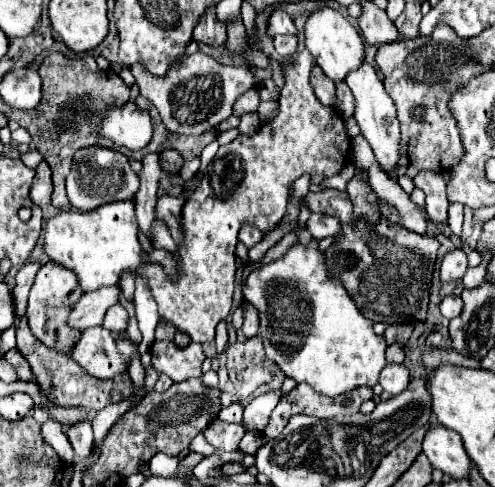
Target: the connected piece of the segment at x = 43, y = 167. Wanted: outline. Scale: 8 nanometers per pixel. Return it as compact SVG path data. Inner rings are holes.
M40 162L36 168L36 176L30 188L32 202L36 206L48 206L50 204L50 194L52 194L52 178L50 178L50 166L46 162Z

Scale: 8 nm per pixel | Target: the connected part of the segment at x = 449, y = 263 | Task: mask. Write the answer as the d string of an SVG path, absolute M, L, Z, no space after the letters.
M456 248L444 256L442 266L440 266L440 280L442 282L460 282L462 276L466 274L466 268L468 268L468 258L466 258L464 250Z

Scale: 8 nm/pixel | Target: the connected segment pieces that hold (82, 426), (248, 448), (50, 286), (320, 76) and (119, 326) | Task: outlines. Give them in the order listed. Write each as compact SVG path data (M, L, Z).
M80 420L72 426L68 426L66 434L68 434L68 440L74 448L74 454L78 454L80 458L88 458L92 454L94 434L92 434L92 424L88 420Z
M246 432L244 438L240 440L240 450L246 452L246 454L252 454L260 448L260 436L254 434L254 432Z
M46 262L38 274L36 280L32 284L30 290L30 298L28 298L28 310L26 310L26 318L30 324L32 334L48 348L54 348L62 354L68 354L72 344L76 344L76 340L80 340L80 332L78 328L68 328L68 312L76 306L76 300L80 300L80 296L84 294L84 290L80 288L76 274L68 268L64 268L62 264L56 262Z
M318 66L312 68L312 74L310 74L310 86L314 88L314 94L316 98L324 104L324 106L332 106L334 100L336 100L336 88L332 84L332 80L328 80L324 76L324 72L320 72Z
M116 304L106 312L104 328L110 332L124 332L128 328L128 320L130 320L130 316L128 316L126 308L122 304Z

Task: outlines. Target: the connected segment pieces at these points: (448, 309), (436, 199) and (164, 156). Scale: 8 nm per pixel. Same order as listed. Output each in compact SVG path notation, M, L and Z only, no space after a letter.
M450 294L450 296L446 296L446 298L440 302L442 316L446 316L448 320L452 320L452 318L460 316L462 306L464 306L464 302L462 302L462 298L460 298L460 296L456 296L456 294Z
M418 172L414 176L414 184L426 192L426 212L432 222L444 224L448 214L448 200L446 200L446 184L440 172Z
M162 150L160 152L160 166L166 172L180 172L184 160L176 150Z

